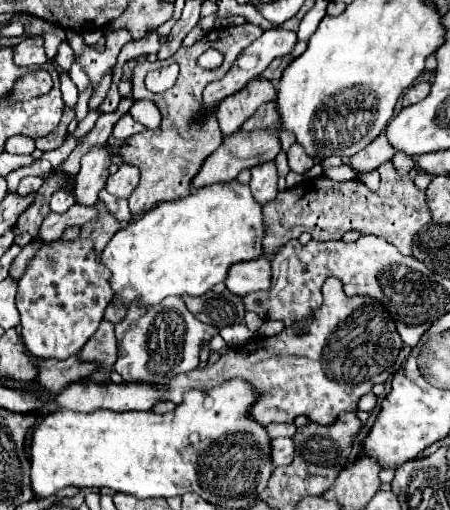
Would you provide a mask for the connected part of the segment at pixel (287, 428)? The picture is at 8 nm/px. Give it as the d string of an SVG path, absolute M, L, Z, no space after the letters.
M271 423L267 425L267 431L271 437L291 437L297 431L297 427L295 423Z

